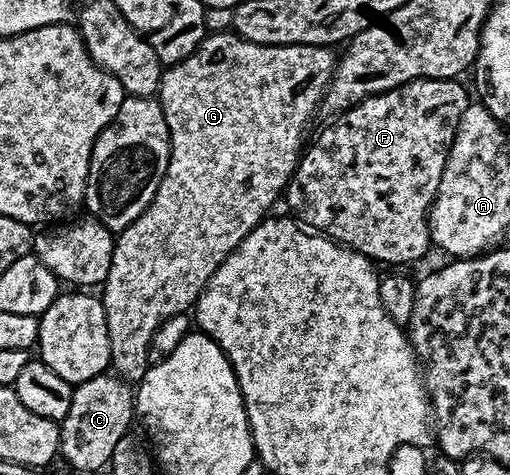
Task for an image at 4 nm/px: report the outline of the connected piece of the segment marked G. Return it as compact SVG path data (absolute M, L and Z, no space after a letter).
M224 29L214 33L209 33L201 41L201 45L197 45L197 49L193 53L189 53L189 57L185 57L185 61L180 63L170 64L164 70L163 81L159 84L159 89L157 92L157 98L160 105L163 107L163 112L165 113L165 121L169 125L169 133L171 134L171 156L169 157L169 165L165 169L165 177L161 177L161 185L157 185L157 193L153 197L153 201L141 213L141 217L137 217L137 221L133 221L125 228L125 230L118 232L117 238L114 240L114 247L112 249L112 264L109 265L108 277L101 284L101 298L103 300L103 308L105 309L105 325L109 329L109 353L111 354L111 365L110 370L114 374L118 375L124 383L130 383L132 385L139 384L140 381L145 377L149 366L149 360L147 354L151 348L151 338L153 333L157 333L157 329L161 326L166 319L170 319L172 315L181 315L190 312L194 308L195 303L198 301L199 295L202 294L204 289L206 289L207 282L210 278L217 272L218 267L223 261L235 249L241 245L241 241L247 234L255 228L259 223L263 222L265 216L268 214L267 211L275 203L275 198L282 196L284 194L285 188L291 181L292 175L295 173L295 167L299 163L301 158L301 152L304 150L305 142L303 143L303 130L307 127L307 122L311 119L311 114L314 116L319 110L319 103L323 99L323 94L327 92L327 86L331 84L331 78L335 72L335 65L337 62L337 55L331 47L318 47L317 45L305 45L304 43L290 43L289 45L261 45L260 43L254 43L248 39L242 39L241 36L236 35L234 30Z

